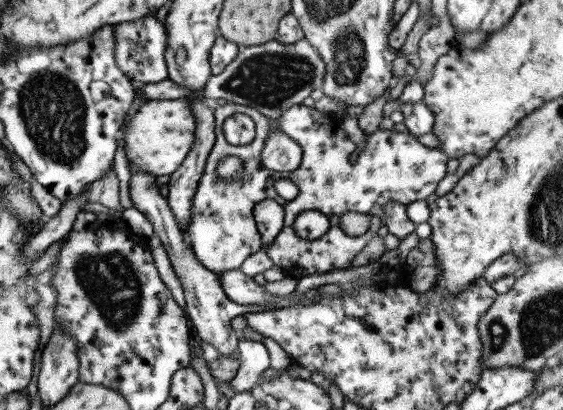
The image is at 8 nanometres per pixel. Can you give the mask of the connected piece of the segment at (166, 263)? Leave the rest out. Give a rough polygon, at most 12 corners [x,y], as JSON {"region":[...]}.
{"region":[[153,234],[153,263],[173,301],[184,308],[184,292],[172,270],[168,253]]}

